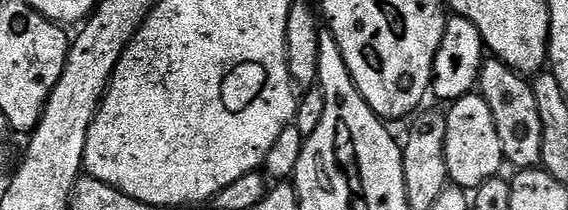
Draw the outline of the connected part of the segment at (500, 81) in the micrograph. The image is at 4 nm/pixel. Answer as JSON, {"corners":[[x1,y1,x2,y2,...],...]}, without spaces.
{"corners":[[491,57,479,71,477,91,493,113,504,160,515,169,538,168,541,164,541,112,537,110,537,97,533,97,531,83,500,59]]}

